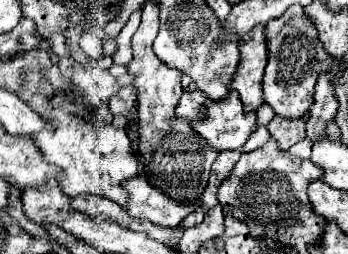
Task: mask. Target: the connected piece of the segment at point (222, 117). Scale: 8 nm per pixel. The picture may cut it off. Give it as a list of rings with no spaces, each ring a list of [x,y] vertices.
[[[184,90],[178,106],[176,106],[176,116],[178,118],[186,118],[192,128],[196,130],[196,134],[200,134],[210,148],[214,150],[236,150],[240,148],[248,136],[256,130],[256,114],[244,114],[242,106],[240,106],[240,94],[236,94],[234,90],[230,92],[230,96],[222,98],[222,100],[210,100],[204,96],[202,90]]]

